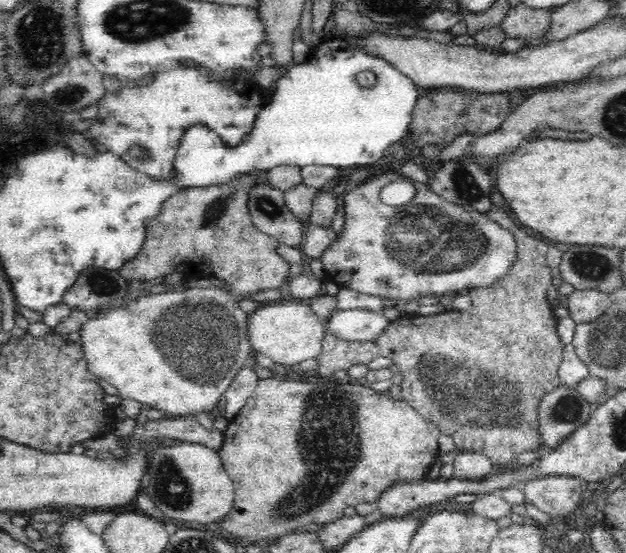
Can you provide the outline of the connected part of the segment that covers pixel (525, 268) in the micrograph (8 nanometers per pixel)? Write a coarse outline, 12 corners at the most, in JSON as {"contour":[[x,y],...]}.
{"contour":[[498,208],[512,268],[471,306],[326,330],[314,376],[379,357],[457,451],[541,452],[562,386],[548,246]]}

